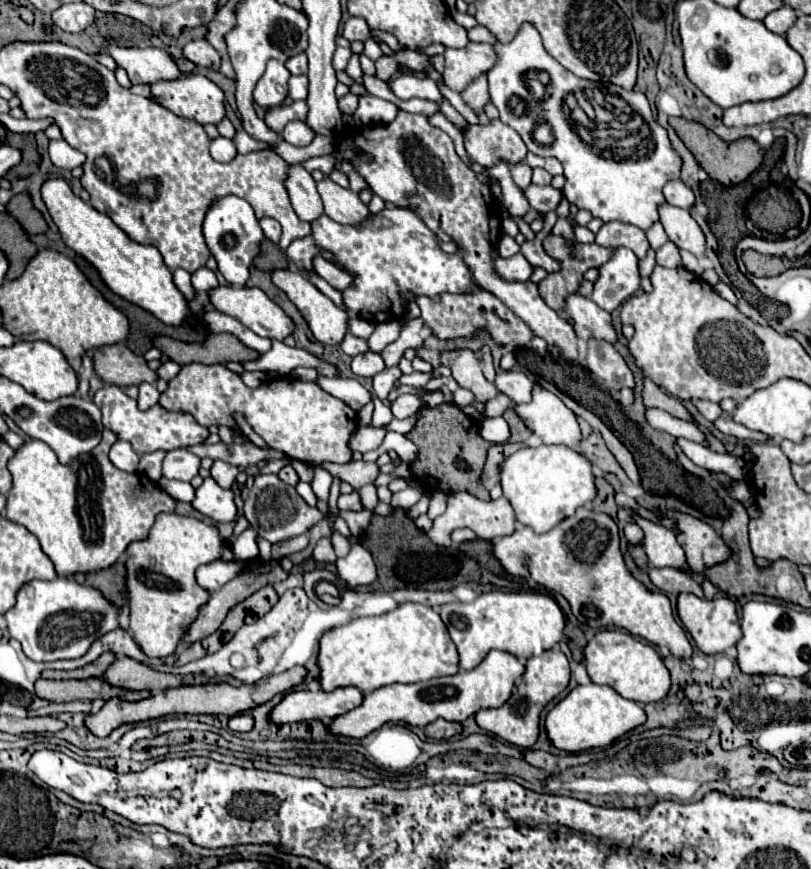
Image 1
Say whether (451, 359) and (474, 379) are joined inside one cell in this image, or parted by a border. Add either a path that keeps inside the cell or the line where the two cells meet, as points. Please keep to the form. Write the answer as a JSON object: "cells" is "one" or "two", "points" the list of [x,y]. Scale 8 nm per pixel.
{"cells":"one","points":[[463,370]]}

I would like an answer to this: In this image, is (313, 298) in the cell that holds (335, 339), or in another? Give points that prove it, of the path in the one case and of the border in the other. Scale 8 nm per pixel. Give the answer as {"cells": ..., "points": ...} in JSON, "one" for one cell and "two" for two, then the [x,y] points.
{"cells":"one","points":[[323,319]]}

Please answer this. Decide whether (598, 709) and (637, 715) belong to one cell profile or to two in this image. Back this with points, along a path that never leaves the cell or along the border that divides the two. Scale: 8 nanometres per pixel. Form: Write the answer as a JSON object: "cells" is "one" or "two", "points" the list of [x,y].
{"cells":"one","points":[[617,712]]}

